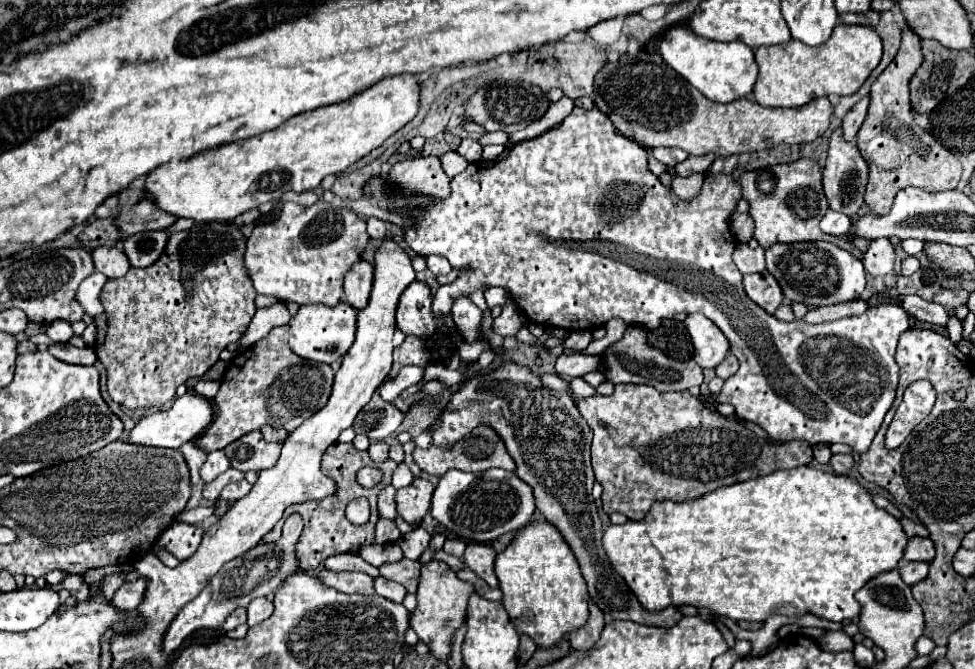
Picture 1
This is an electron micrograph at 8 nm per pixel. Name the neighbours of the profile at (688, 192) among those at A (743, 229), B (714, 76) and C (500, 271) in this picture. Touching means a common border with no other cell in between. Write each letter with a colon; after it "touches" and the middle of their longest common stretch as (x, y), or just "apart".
A: apart
B: apart
C: touches (694, 196)

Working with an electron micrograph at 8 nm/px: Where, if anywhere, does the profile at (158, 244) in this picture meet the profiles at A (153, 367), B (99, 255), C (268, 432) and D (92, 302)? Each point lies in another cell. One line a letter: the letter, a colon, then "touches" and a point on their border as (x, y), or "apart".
A: touches (157, 259)
B: touches (126, 256)
C: apart
D: apart

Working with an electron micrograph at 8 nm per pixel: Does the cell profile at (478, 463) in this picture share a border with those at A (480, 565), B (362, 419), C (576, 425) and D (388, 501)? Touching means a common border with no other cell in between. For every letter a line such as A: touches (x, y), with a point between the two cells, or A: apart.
A: apart
B: apart
C: touches (494, 431)
D: apart

